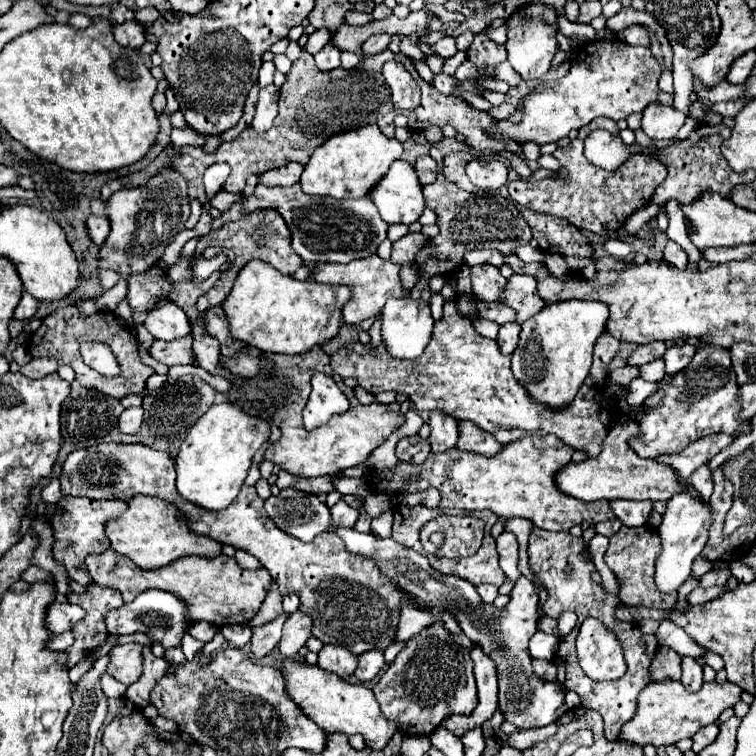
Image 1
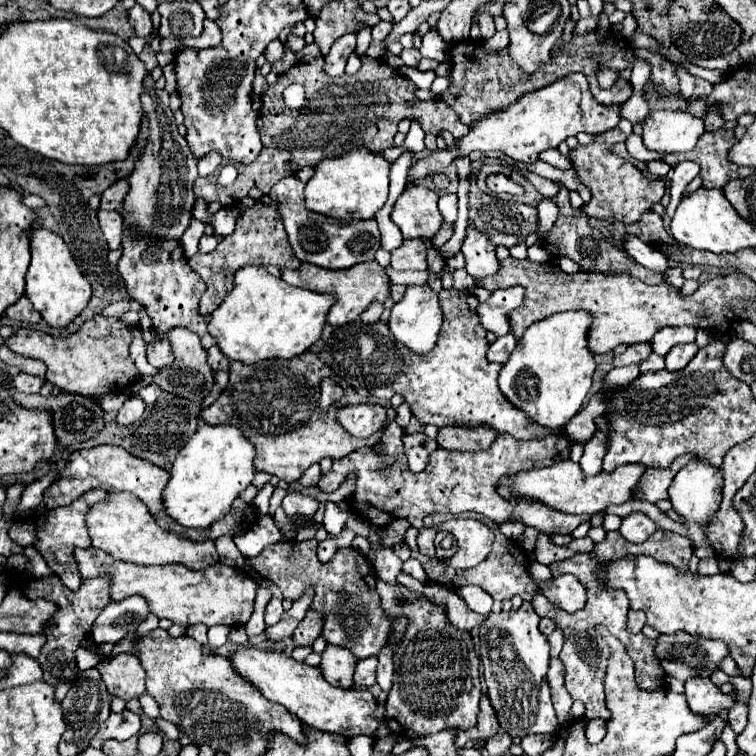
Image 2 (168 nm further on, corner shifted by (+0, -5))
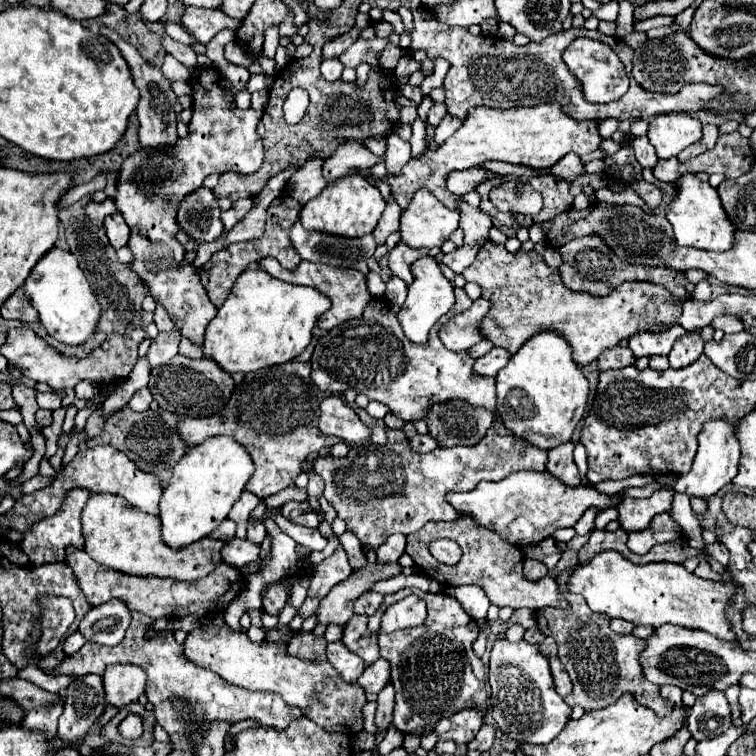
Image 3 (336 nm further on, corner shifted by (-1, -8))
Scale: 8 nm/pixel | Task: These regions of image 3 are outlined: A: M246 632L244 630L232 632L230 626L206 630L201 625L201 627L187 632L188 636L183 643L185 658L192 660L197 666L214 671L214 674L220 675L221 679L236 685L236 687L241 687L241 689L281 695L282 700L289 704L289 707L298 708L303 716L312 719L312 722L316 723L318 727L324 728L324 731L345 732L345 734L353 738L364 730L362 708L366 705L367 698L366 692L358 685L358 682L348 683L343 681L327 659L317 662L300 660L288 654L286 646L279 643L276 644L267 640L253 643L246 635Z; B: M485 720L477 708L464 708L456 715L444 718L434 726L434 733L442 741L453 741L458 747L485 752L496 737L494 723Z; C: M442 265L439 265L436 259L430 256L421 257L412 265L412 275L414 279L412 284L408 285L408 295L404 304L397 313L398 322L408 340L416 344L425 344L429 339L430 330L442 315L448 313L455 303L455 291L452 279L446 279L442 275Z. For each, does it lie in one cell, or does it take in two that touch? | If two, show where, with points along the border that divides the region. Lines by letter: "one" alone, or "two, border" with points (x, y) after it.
A: one
B: two, border (484, 719), (476, 734), (467, 745)
C: one

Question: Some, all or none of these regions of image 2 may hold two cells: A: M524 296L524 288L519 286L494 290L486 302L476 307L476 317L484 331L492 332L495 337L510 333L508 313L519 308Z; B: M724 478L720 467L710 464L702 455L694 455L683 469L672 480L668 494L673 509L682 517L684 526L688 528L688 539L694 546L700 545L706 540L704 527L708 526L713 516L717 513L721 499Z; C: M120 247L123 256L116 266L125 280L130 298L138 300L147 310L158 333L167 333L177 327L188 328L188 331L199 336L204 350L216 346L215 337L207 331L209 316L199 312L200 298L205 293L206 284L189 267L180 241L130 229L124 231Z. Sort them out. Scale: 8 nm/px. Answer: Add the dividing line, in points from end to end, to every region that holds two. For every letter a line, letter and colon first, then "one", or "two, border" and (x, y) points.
A: one
B: one
C: one

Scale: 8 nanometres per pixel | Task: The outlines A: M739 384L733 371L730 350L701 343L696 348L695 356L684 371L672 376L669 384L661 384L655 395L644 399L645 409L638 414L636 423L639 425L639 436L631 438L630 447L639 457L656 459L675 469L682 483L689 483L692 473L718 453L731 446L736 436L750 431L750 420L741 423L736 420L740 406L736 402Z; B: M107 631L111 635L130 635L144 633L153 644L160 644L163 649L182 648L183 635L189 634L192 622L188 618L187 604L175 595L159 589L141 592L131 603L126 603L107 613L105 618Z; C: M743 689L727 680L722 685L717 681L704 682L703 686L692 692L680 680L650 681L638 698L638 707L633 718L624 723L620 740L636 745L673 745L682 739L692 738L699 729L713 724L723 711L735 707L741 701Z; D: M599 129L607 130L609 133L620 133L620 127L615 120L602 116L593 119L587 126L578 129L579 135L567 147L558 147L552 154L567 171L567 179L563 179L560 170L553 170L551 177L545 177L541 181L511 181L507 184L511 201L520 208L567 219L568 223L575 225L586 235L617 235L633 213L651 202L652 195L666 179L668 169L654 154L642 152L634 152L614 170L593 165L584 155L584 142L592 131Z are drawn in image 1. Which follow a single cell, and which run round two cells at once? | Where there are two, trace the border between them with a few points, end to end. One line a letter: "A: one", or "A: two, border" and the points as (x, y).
A: two, border (736, 435), (726, 432), (706, 434), (691, 442), (680, 451), (663, 453), (656, 459)
B: one
C: one
D: one

